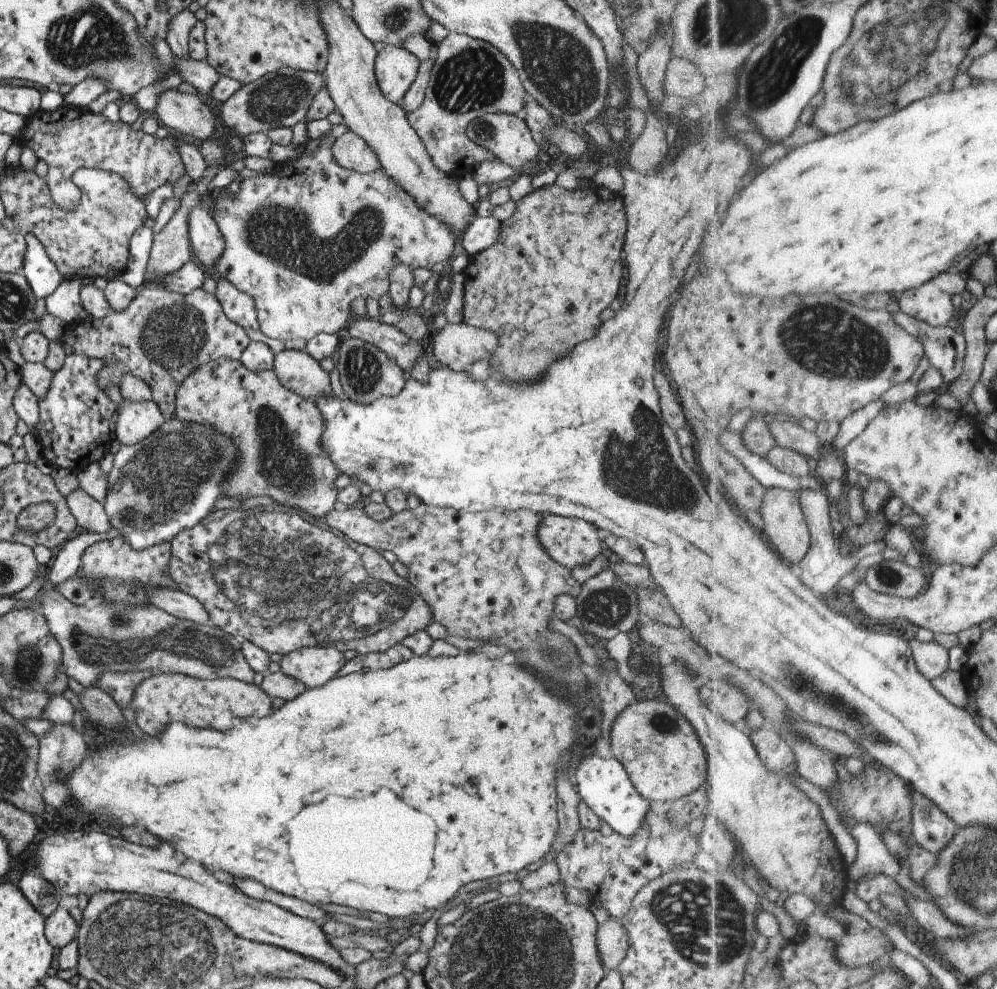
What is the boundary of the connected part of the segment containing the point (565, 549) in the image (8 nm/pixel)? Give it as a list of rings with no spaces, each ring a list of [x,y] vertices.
[[[544,515],[537,526],[537,540],[549,558],[570,569],[599,556],[602,542],[597,530],[581,519]]]

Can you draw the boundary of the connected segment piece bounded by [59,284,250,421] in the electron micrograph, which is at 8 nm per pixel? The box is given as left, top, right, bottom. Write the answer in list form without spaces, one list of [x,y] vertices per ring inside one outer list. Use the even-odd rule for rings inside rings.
[[[143,284],[129,306],[119,312],[110,310],[103,318],[63,323],[59,341],[66,354],[80,354],[103,362],[95,376],[103,392],[109,384],[119,388],[122,374],[143,380],[151,390],[151,401],[167,421],[175,414],[177,388],[195,368],[218,358],[239,360],[250,339],[241,326],[225,316],[214,294],[197,288],[180,295]]]

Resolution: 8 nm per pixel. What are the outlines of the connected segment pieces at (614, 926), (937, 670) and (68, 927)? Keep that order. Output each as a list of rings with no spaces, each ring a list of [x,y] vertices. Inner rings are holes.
[[[609,917],[596,930],[597,954],[603,970],[615,970],[627,952],[627,932],[619,920]]]
[[[913,638],[910,641],[913,658],[919,670],[928,678],[941,676],[949,670],[949,652],[935,640],[920,642]]]
[[[65,906],[54,908],[49,916],[44,917],[44,922],[44,936],[53,948],[63,948],[75,940],[78,924]]]

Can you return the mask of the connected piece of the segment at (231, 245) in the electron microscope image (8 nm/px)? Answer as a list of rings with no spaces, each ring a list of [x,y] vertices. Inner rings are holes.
[[[320,136],[318,139],[317,148],[313,154],[300,154],[295,160],[278,164],[272,174],[259,174],[259,176],[251,176],[239,181],[239,190],[233,193],[233,196],[219,196],[217,193],[210,199],[210,211],[217,224],[221,236],[223,236],[223,252],[217,258],[213,270],[220,277],[228,280],[239,292],[247,294],[253,298],[255,303],[256,320],[258,322],[261,334],[265,336],[283,341],[287,339],[299,339],[307,342],[317,334],[325,333],[328,335],[338,336],[344,333],[344,329],[355,318],[353,312],[350,311],[350,303],[356,298],[373,298],[379,300],[381,296],[388,294],[389,270],[395,264],[405,264],[409,270],[415,268],[430,269],[437,262],[449,261],[455,248],[455,234],[437,218],[431,218],[427,212],[423,212],[415,200],[403,192],[403,188],[399,188],[391,178],[387,178],[381,171],[373,172],[370,175],[356,173],[346,168],[341,168],[331,156],[331,144],[334,138],[331,136]]]

